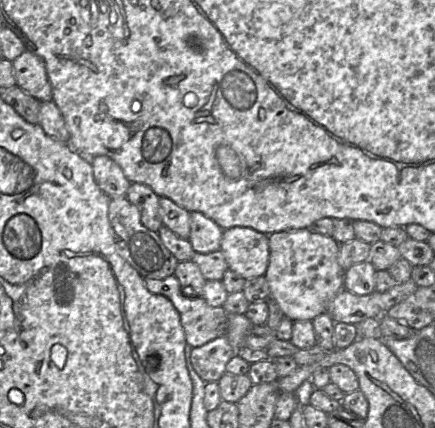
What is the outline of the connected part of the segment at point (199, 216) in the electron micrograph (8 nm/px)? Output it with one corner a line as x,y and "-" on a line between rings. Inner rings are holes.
190,212
190,236
195,252
210,253
220,250
223,229
200,212

